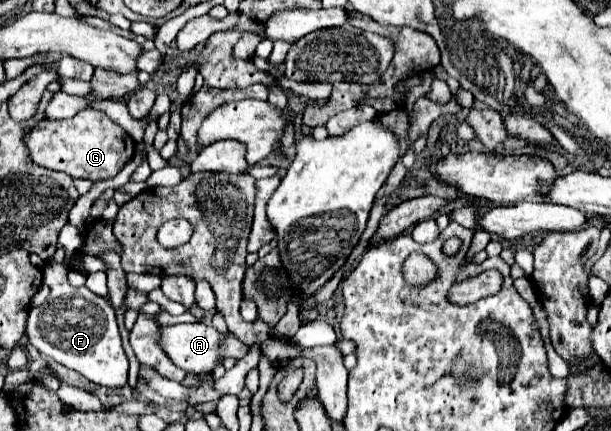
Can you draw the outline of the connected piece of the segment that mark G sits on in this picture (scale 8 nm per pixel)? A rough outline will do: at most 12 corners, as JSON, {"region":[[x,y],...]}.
{"region":[[106,113],[44,119],[24,135],[36,165],[118,175],[134,139]]}

